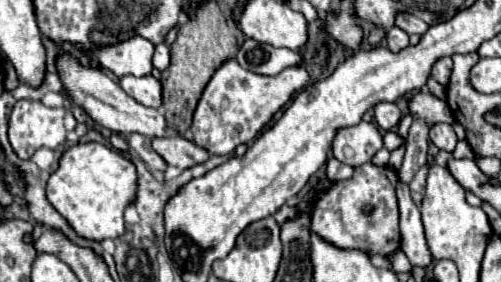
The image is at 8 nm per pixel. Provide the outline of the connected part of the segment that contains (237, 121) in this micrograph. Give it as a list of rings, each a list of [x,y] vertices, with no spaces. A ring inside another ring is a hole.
[[[236,59],[224,61],[208,81],[208,85],[202,91],[202,97],[196,105],[190,135],[192,141],[212,155],[230,155],[234,153],[236,145],[250,143],[256,139],[256,135],[262,131],[262,127],[292,99],[292,95],[300,93],[310,81],[310,75],[304,67],[288,67],[282,73],[270,77],[270,75],[258,75],[252,73]]]

